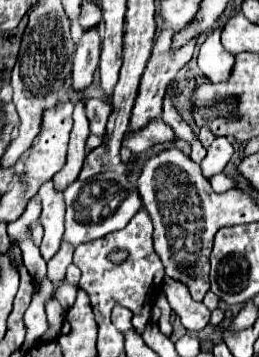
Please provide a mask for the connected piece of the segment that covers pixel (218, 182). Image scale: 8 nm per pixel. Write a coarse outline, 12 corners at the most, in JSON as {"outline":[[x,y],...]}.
{"outline":[[224,173],[210,177],[212,189],[224,193],[236,189],[236,181]]}

